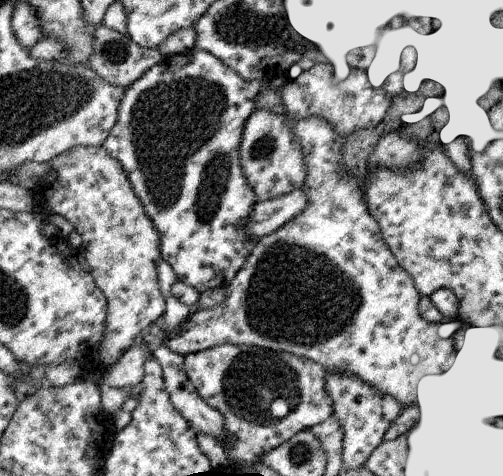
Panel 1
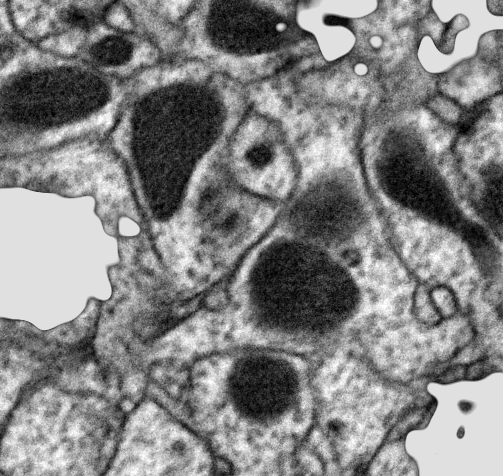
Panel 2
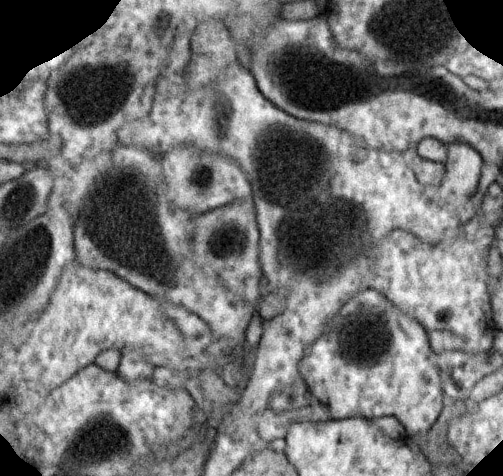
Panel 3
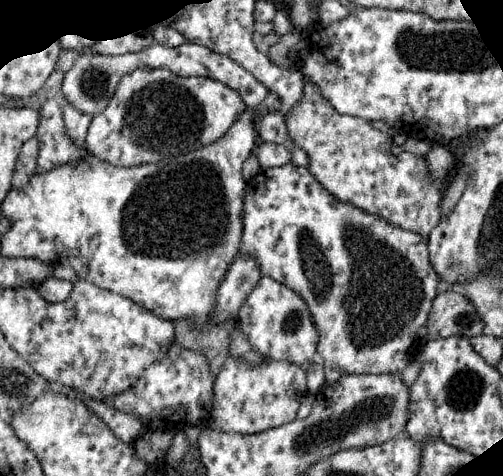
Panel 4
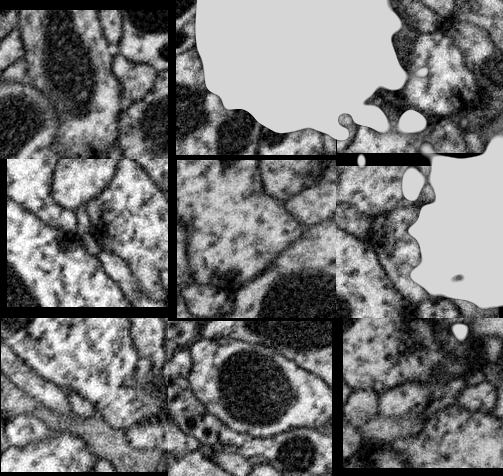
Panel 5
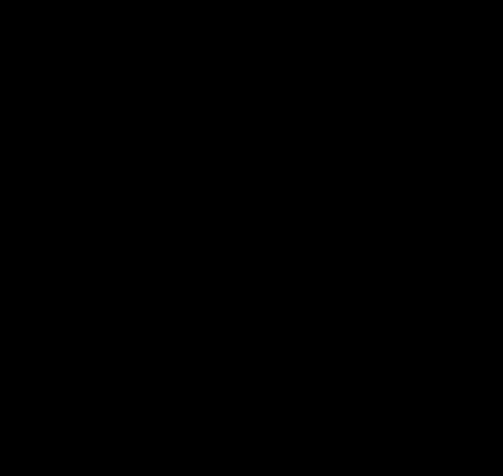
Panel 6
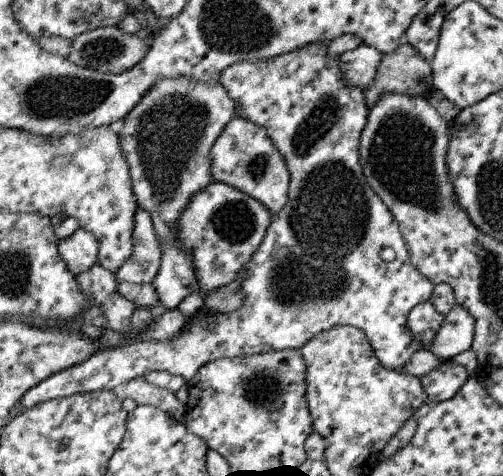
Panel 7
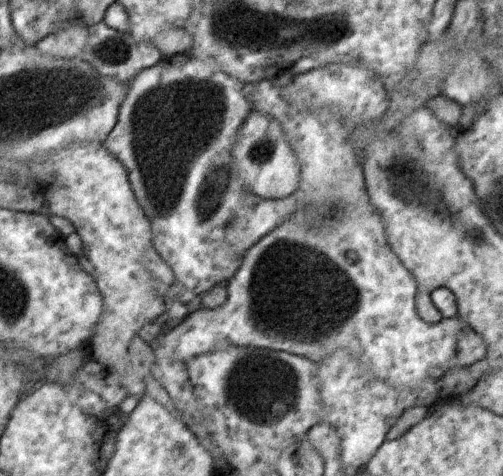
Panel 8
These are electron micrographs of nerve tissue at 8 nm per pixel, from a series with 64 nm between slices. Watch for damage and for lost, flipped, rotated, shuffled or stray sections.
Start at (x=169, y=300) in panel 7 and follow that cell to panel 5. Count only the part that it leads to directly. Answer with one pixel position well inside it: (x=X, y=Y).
(x=194, y=133)

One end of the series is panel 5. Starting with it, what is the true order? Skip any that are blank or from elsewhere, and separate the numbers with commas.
5, 4, 1, 8, 2, 3, 7

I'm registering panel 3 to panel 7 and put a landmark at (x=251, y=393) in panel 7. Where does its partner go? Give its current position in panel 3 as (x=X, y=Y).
(x=359, y=350)

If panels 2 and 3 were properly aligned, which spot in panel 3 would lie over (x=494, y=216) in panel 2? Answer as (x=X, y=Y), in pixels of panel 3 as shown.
(x=411, y=54)

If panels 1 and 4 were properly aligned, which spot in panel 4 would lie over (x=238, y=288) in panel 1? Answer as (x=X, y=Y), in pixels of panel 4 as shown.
(x=235, y=189)

